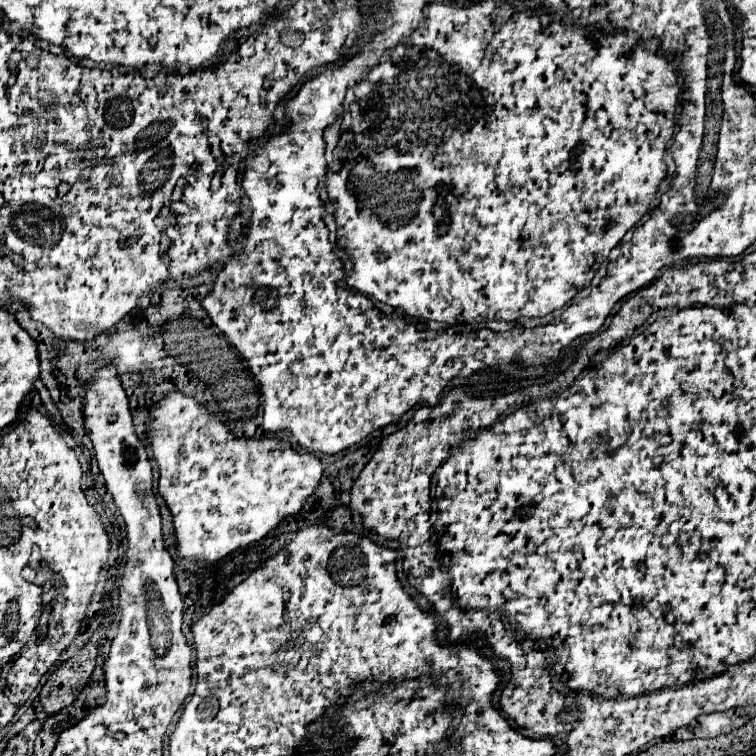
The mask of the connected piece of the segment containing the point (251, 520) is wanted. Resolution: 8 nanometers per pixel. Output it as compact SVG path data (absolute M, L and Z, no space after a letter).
M169 392L165 394L155 410L151 412L151 420L149 420L149 428L147 428L147 436L151 438L151 448L153 448L153 456L157 460L159 472L161 472L161 484L159 484L159 493L163 496L167 507L173 516L173 525L175 538L177 538L177 550L181 558L193 560L193 562L207 562L207 564L215 564L221 558L227 558L231 552L239 550L239 548L247 548L249 544L269 536L287 516L295 516L303 504L307 502L307 498L317 490L319 482L323 476L323 464L319 458L315 458L313 454L299 454L293 450L289 440L273 440L273 438L245 438L245 436L235 436L225 422L221 422L219 418L215 418L203 404L199 404L195 398L185 396L183 392Z

